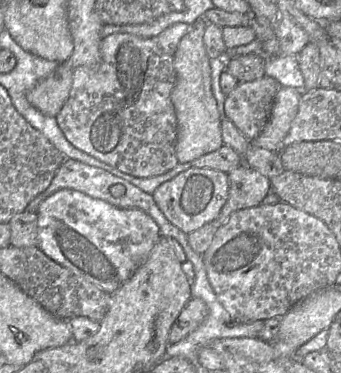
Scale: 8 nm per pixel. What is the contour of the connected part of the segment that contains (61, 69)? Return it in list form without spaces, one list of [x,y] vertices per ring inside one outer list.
[[[60,63],[49,76],[38,82],[27,94],[28,102],[42,114],[55,117],[66,102],[72,86],[73,68],[68,63]]]

